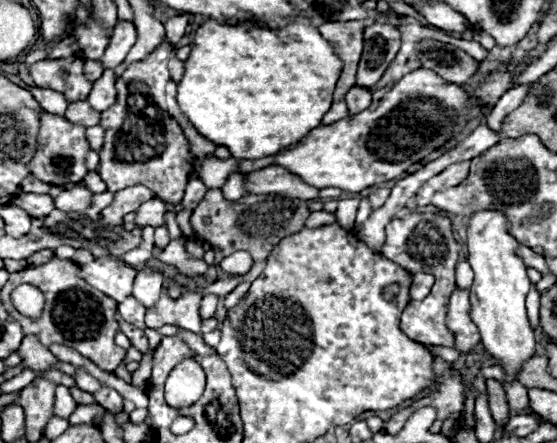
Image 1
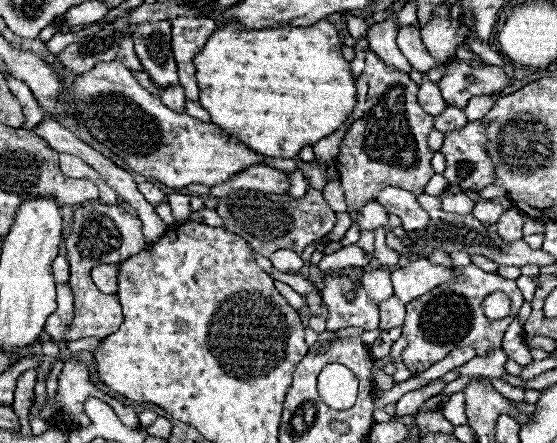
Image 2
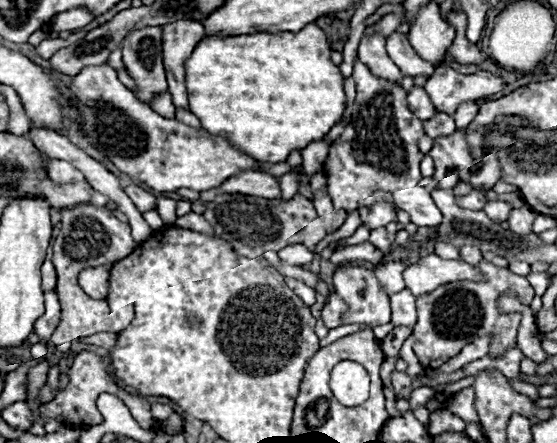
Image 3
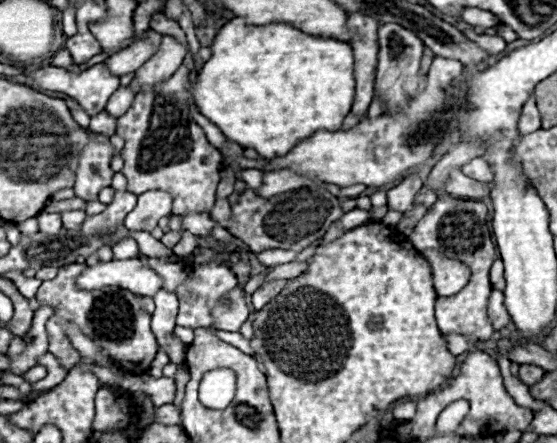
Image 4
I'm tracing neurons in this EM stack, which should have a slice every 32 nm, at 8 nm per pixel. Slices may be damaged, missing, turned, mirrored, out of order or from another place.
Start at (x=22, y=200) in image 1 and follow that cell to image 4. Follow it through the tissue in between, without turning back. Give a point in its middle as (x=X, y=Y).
(x=72, y=221)

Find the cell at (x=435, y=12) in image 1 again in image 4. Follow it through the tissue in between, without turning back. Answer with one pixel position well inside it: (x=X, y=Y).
(x=477, y=18)

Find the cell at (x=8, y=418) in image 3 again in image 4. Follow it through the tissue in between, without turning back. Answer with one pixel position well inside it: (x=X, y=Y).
(x=548, y=423)

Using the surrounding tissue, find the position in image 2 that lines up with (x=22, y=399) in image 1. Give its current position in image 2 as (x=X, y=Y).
(x=499, y=405)

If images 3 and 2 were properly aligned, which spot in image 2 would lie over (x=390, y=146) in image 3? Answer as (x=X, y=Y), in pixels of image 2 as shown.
(x=402, y=142)

